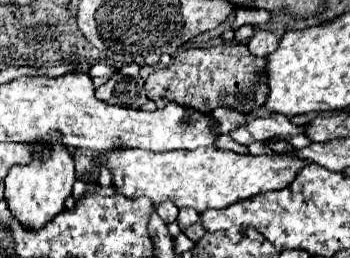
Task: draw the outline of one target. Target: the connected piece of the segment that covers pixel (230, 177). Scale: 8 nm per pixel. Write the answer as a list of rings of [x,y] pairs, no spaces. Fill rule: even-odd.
[[[200,147],[196,151],[168,151],[154,153],[144,149],[116,149],[106,157],[98,157],[114,175],[118,193],[126,197],[148,197],[154,205],[172,201],[176,207],[194,207],[198,213],[206,209],[224,209],[236,201],[258,193],[278,191],[288,187],[298,171],[310,161],[298,159],[292,153],[274,155],[238,155],[232,151]]]

